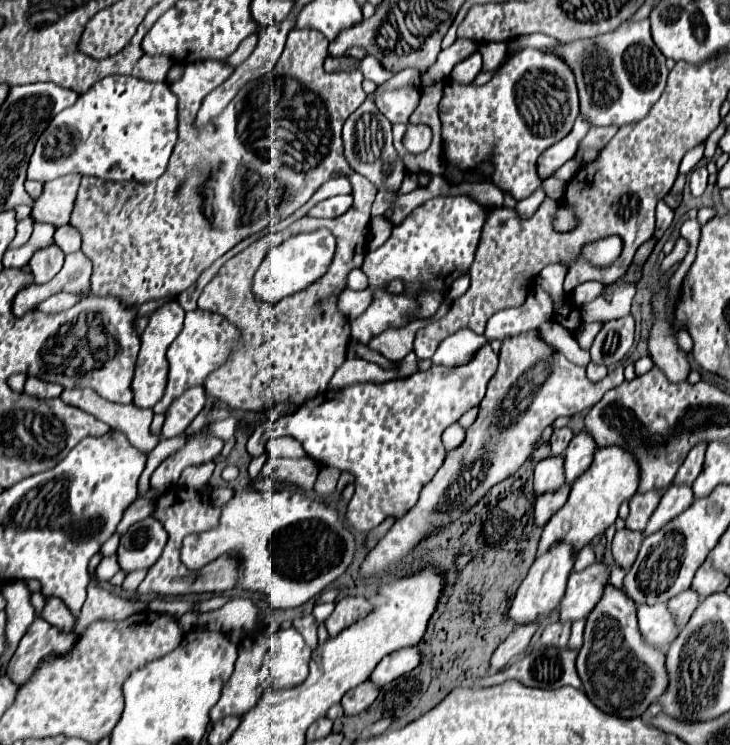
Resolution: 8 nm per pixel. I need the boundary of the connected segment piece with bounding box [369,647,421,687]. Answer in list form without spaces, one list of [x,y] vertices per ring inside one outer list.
[[[405,647],[405,649],[399,649],[387,657],[381,659],[381,663],[373,669],[369,681],[375,685],[375,687],[383,687],[387,683],[391,683],[393,679],[409,673],[411,669],[415,669],[419,665],[419,649],[417,647]]]

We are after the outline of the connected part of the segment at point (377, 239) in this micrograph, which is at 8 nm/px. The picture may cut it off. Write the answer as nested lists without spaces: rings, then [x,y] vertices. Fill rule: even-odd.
[[[375,217],[373,221],[371,221],[371,233],[373,233],[373,241],[369,243],[369,247],[371,249],[377,249],[381,243],[385,243],[387,239],[389,239],[389,235],[391,235],[391,231],[393,231],[393,225],[391,225],[391,219],[389,217]]]

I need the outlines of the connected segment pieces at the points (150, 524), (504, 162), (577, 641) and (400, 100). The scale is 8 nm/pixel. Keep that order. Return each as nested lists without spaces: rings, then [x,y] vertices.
[[[147,517],[133,523],[129,531],[121,535],[121,543],[117,549],[121,571],[133,573],[139,569],[149,569],[161,557],[165,543],[167,531],[157,519]]]
[[[523,49],[511,55],[491,77],[489,83],[477,85],[457,85],[449,81],[443,91],[443,99],[439,105],[441,123],[443,123],[443,157],[447,163],[459,165],[463,171],[473,169],[481,161],[489,159],[495,165],[493,181],[501,187],[501,191],[509,191],[515,199],[529,197],[537,187],[537,157],[561,137],[569,133],[573,121],[579,113],[579,95],[577,83],[571,67],[557,53]]]
[[[579,619],[579,621],[573,623],[573,627],[571,627],[571,637],[569,637],[569,649],[579,649],[579,647],[581,647],[583,627],[585,627],[585,619]]]
[[[395,89],[377,97],[377,107],[391,123],[407,123],[419,103],[419,89]]]

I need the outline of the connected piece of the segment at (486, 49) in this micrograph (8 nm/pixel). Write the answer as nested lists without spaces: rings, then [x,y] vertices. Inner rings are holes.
[[[485,43],[479,45],[479,51],[483,55],[483,71],[495,71],[507,57],[507,43]]]

